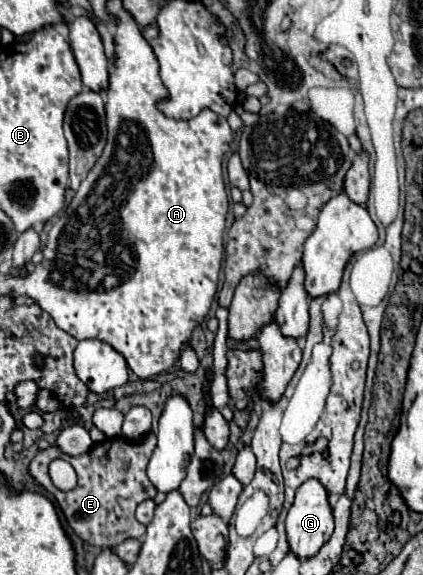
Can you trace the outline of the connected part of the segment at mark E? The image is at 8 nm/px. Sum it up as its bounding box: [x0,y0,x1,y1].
[31,431,157,549]

